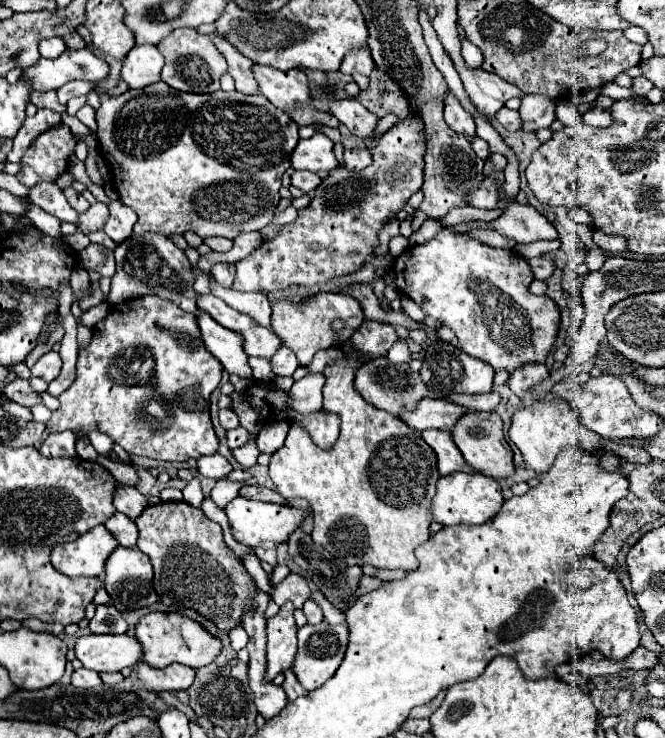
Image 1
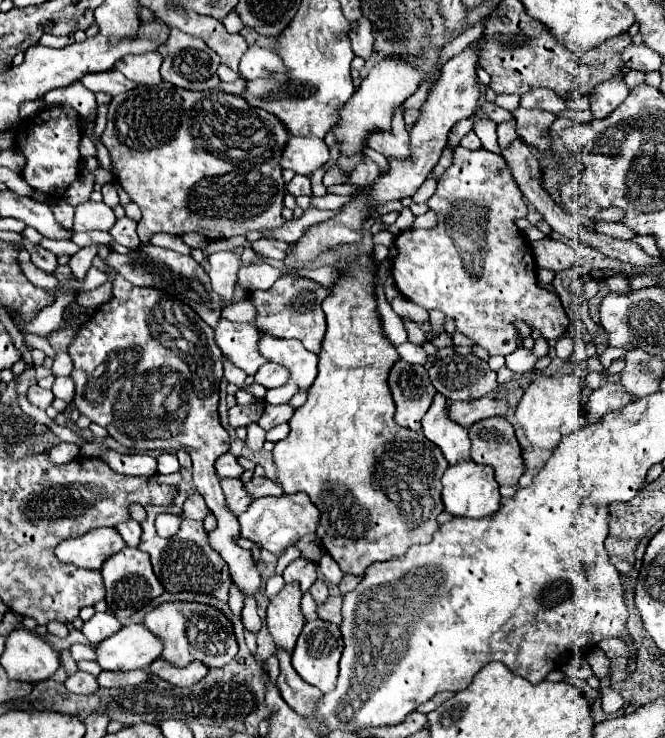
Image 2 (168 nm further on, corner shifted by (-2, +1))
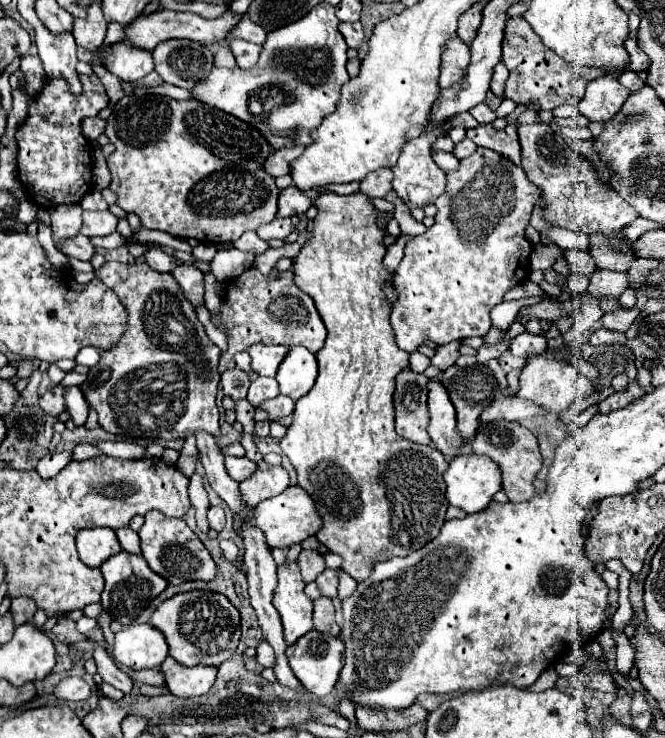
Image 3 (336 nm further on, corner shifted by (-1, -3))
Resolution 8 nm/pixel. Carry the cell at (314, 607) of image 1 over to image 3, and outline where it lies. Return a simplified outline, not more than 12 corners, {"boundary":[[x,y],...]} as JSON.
{"boundary":[[341,568],[325,570],[319,578],[323,596],[335,598]]}

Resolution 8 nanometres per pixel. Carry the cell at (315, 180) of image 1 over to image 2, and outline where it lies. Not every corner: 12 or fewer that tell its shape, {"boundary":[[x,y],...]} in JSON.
{"boundary":[[294,176],[286,190],[294,196],[312,196],[308,176]]}

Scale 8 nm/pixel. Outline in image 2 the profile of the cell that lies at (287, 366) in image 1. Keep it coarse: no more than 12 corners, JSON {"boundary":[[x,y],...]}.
{"boundary":[[266,362],[256,382],[266,388],[284,386],[290,372],[276,362]]}

